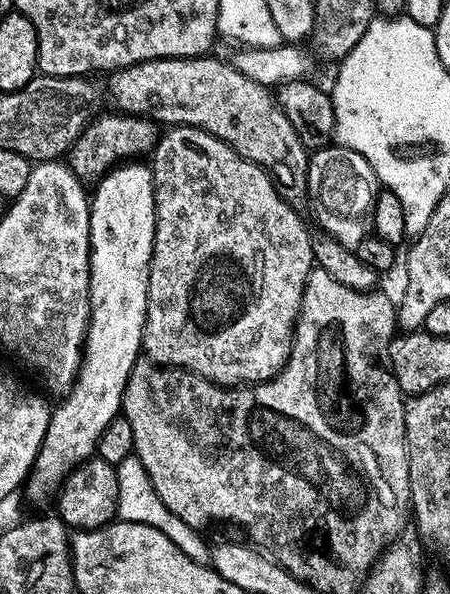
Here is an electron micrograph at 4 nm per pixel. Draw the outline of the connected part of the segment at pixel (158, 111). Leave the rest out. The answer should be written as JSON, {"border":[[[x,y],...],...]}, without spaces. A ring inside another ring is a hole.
{"border":[[[211,57],[196,59],[149,59],[131,67],[119,68],[109,79],[108,93],[118,105],[117,110],[127,115],[149,117],[155,124],[198,127],[224,141],[240,157],[252,161],[256,166],[270,172],[285,203],[295,209],[307,206],[308,165],[311,152],[302,144],[292,121],[280,109],[271,88],[244,77],[235,69],[233,62],[221,63]]]}

